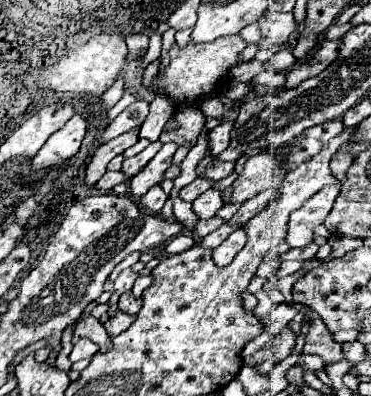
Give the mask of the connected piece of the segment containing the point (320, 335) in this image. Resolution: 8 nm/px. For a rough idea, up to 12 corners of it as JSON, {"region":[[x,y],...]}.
{"region":[[296,306],[310,320],[302,354],[316,354],[324,366],[340,362],[342,344],[316,312]]}

